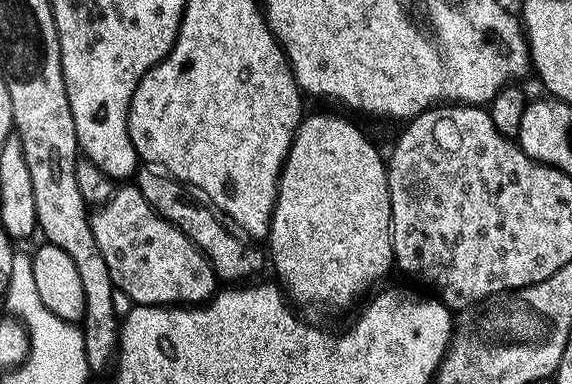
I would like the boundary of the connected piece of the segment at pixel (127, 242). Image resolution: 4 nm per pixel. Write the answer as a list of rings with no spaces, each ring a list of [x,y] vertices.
[[[134,186],[117,187],[109,200],[91,213],[90,219],[94,242],[98,242],[98,250],[102,250],[106,266],[110,266],[113,285],[121,293],[124,291],[132,299],[133,305],[199,306],[216,295],[218,281],[206,254],[202,254],[202,250],[198,250],[198,246],[194,246],[194,242],[190,242],[190,238],[186,238],[178,226],[166,222],[166,218],[156,213]]]

